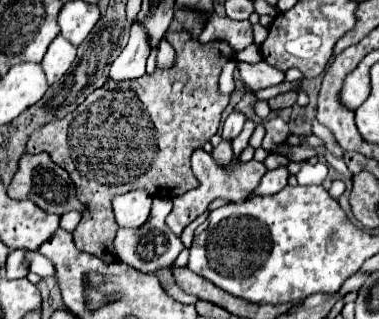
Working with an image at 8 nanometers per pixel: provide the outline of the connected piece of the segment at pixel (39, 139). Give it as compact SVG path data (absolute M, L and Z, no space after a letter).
M168 31L165 37L175 50L173 67L169 69L157 67L155 73L129 81L115 81L107 77L105 85L95 89L71 115L47 123L45 127L37 129L27 141L27 153L47 151L57 165L69 171L71 181L77 187L77 197L89 207L89 215L83 213L83 219L73 233L73 241L79 247L79 251L93 253L103 261L117 259L113 249L113 239L119 227L111 207L113 197L133 189L143 189L153 197L173 199L197 187L199 183L191 171L189 157L195 149L203 147L217 133L221 113L229 103L230 97L219 93L217 83L205 83L199 87L199 81L217 81L223 65L235 59L235 51L227 43L221 41L201 43L183 32Z

